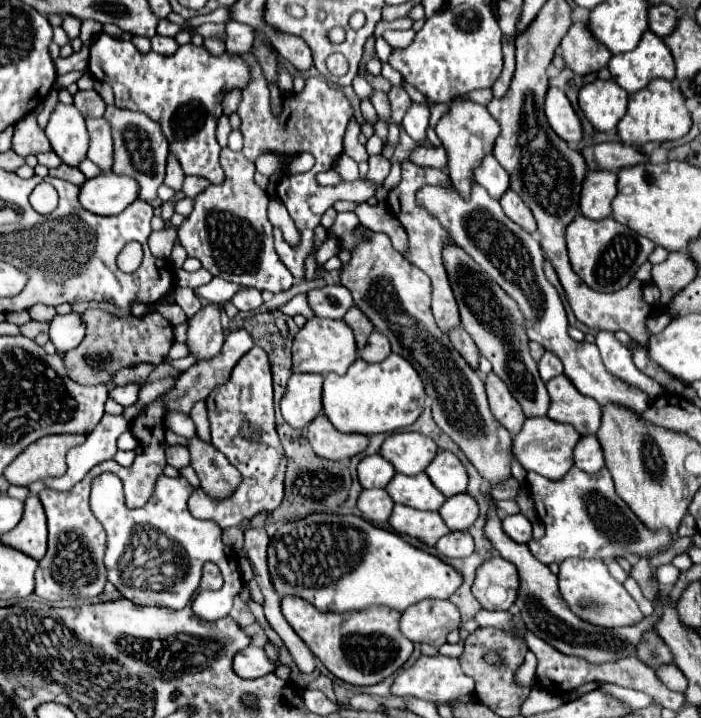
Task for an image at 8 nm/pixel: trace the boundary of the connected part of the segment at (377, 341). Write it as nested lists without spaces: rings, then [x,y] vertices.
[[[374,331],[368,337],[366,347],[362,349],[362,359],[368,361],[368,363],[380,363],[388,355],[390,355],[390,341],[388,341],[388,337],[384,333],[380,333],[380,331]]]

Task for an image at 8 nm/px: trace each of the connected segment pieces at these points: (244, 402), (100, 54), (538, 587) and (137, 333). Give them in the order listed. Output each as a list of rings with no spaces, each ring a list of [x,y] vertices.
[[[262,347],[250,349],[232,369],[228,383],[218,385],[208,397],[208,419],[212,427],[212,445],[226,455],[226,459],[242,473],[242,483],[234,491],[232,499],[214,501],[196,489],[188,500],[188,509],[196,519],[208,519],[226,527],[238,527],[242,521],[250,521],[258,513],[272,513],[282,503],[276,477],[280,475],[280,463],[284,473],[284,449],[276,433],[274,391],[268,355]]]
[[[102,33],[90,45],[90,69],[98,61],[104,79],[114,85],[116,107],[142,111],[162,127],[170,143],[170,151],[180,161],[186,175],[198,175],[210,183],[224,179],[218,163],[220,145],[216,141],[216,121],[222,115],[222,97],[232,89],[244,89],[252,75],[242,55],[212,55],[194,43],[182,45],[174,55],[164,57],[154,51],[140,53],[130,41],[114,39]]]
[[[490,509],[490,515],[488,515],[488,521],[486,521],[486,529],[484,531],[486,531],[486,537],[490,539],[490,543],[500,551],[500,555],[504,559],[512,561],[518,567],[520,591],[518,591],[516,607],[520,609],[520,615],[522,615],[524,625],[536,637],[540,637],[542,641],[550,643],[556,651],[560,651],[564,655],[574,655],[574,657],[586,659],[592,665],[602,665],[602,663],[618,661],[618,659],[624,659],[624,657],[636,657],[636,647],[642,643],[644,633],[652,631],[656,627],[656,623],[660,621],[662,601],[656,601],[654,603],[654,613],[650,617],[644,617],[638,625],[604,629],[604,627],[596,627],[592,623],[582,621],[580,617],[576,617],[570,611],[570,607],[562,599],[560,589],[558,589],[558,577],[548,569],[548,565],[544,565],[536,557],[532,557],[532,553],[526,549],[526,545],[512,543],[512,539],[508,539],[504,535],[504,531],[500,527],[500,517],[498,517],[496,509]]]
[[[88,309],[84,313],[84,321],[84,341],[64,355],[68,375],[72,375],[72,379],[76,379],[76,383],[80,385],[106,383],[108,387],[112,387],[112,377],[118,369],[132,367],[138,363],[162,363],[164,355],[174,343],[172,325],[158,311],[150,311],[144,317],[118,317],[102,309]]]

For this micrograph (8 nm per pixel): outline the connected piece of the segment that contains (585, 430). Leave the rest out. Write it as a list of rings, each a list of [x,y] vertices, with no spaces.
[[[562,373],[546,383],[548,395],[550,395],[550,407],[548,417],[560,423],[570,423],[580,431],[584,437],[594,435],[600,427],[600,415],[602,409],[596,403],[596,399],[580,395],[572,381]]]

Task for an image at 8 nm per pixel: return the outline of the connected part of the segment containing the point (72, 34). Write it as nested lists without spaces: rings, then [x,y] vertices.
[[[62,15],[62,21],[64,21],[62,27],[68,33],[68,37],[70,39],[76,39],[78,33],[80,33],[80,19],[74,17],[74,15]]]

